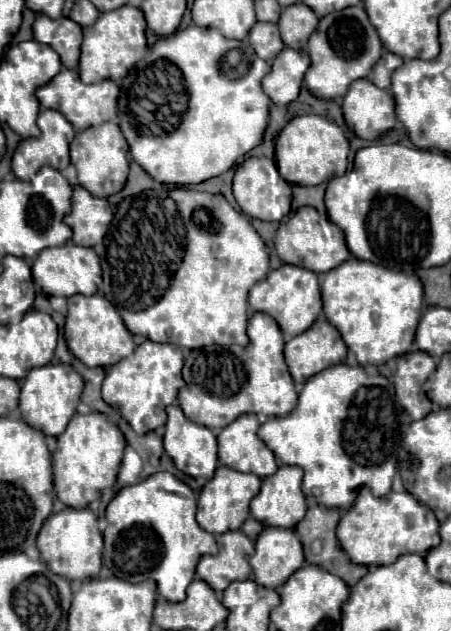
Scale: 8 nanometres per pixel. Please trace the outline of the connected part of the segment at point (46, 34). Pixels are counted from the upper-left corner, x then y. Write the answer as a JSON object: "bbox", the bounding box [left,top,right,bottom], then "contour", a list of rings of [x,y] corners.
{"bbox":[33,16,81,68],"contour":[[[37,16],[33,24],[33,34],[37,42],[49,44],[55,52],[59,52],[61,64],[65,68],[77,68],[79,64],[79,48],[81,48],[81,26],[69,18],[49,20],[49,16]]]}

